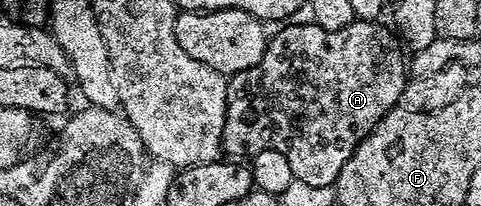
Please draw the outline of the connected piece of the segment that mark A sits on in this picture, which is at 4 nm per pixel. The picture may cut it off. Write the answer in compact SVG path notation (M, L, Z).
M357 17L343 29L325 29L321 27L320 24L312 22L293 21L285 25L278 35L272 36L272 38L266 42L265 55L259 61L259 65L251 65L251 69L243 69L238 75L232 76L232 78L228 80L229 104L227 105L227 117L225 118L224 150L226 152L249 151L248 153L256 153L268 147L274 147L285 154L287 161L291 161L294 179L307 181L307 185L333 187L337 182L339 173L343 169L343 165L347 165L347 161L351 157L353 150L357 148L358 143L369 136L373 126L379 122L392 107L398 106L398 104L402 102L405 94L407 55L401 52L401 47L403 48L402 40L398 38L392 30L389 32L383 24L384 22L381 21Z

